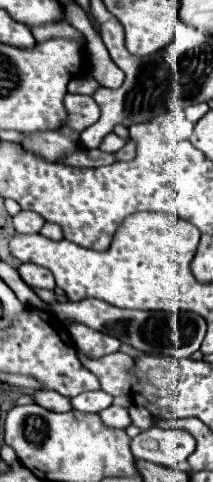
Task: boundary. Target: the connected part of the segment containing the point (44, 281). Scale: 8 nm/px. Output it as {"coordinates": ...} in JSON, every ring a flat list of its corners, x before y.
{"coordinates":[[22,263,18,267,18,273,24,279,24,283,28,283,32,287,42,287,42,289,50,289,50,291,56,287,52,273,48,269,44,269,44,267,40,267,40,265]]}

